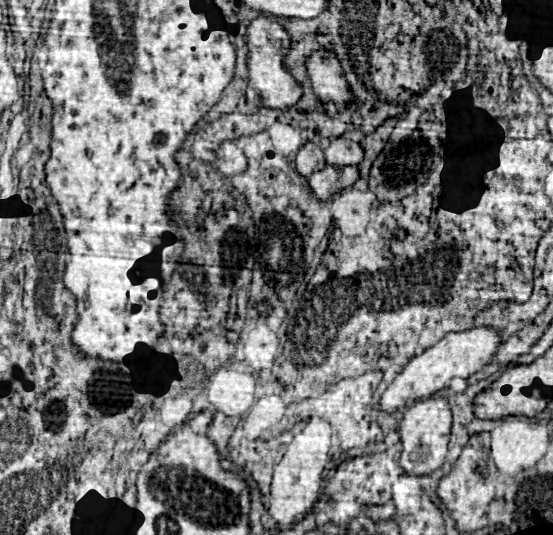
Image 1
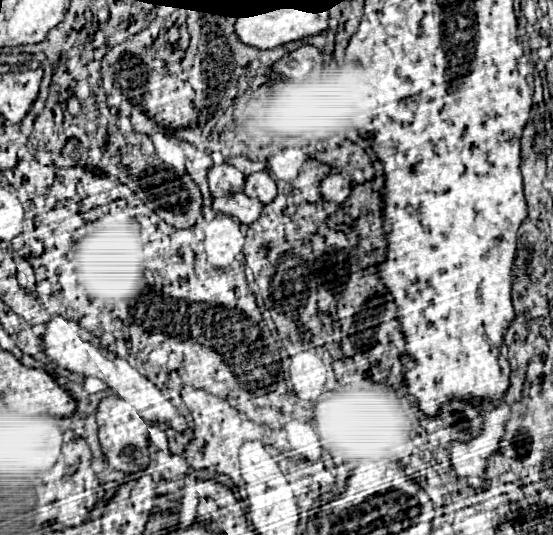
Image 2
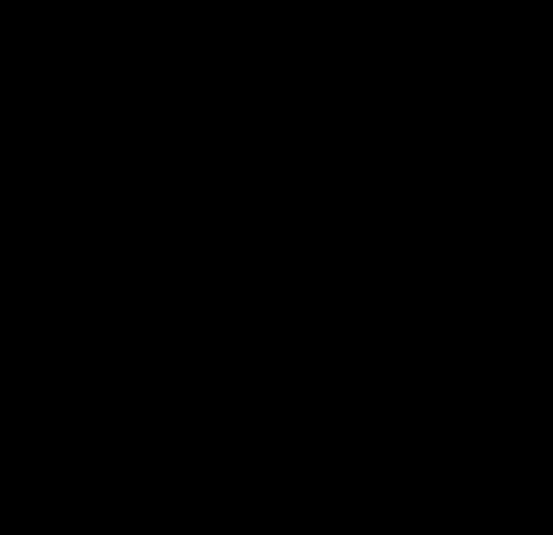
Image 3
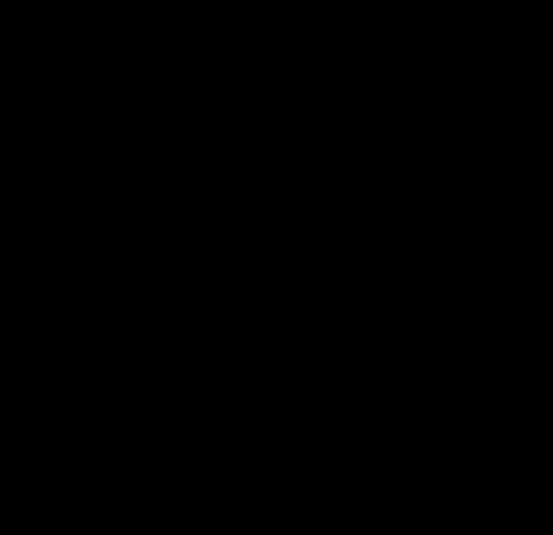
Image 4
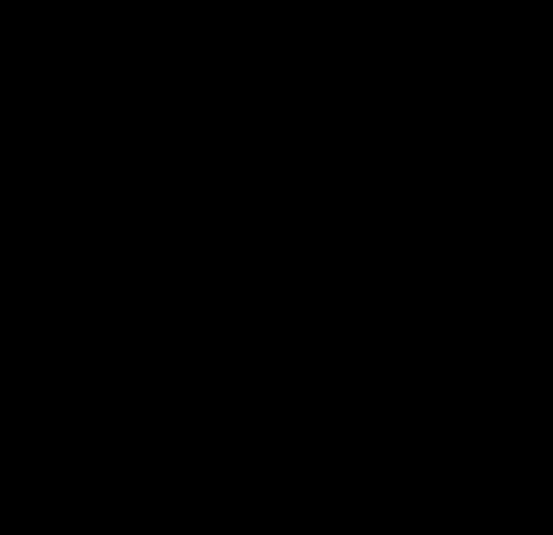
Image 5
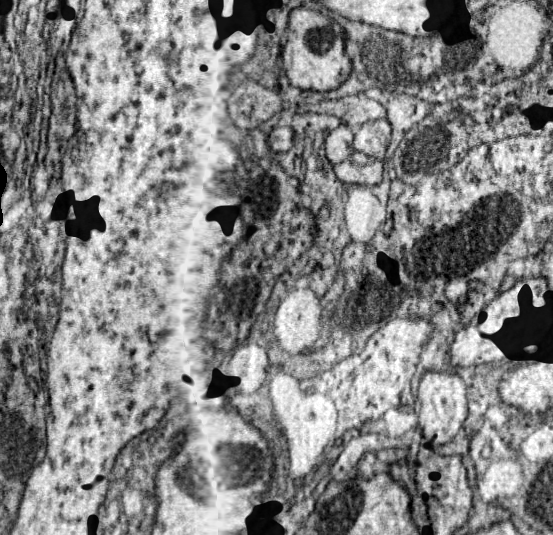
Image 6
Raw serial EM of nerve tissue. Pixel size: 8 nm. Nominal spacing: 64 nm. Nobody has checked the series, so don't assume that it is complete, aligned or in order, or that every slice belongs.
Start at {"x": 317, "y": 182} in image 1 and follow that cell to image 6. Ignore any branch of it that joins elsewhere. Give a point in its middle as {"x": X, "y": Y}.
{"x": 359, "y": 169}

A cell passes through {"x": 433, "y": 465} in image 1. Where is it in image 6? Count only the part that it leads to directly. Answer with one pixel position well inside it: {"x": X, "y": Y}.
{"x": 442, "y": 396}

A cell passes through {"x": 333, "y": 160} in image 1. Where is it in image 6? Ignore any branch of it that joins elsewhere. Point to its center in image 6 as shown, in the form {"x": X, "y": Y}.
{"x": 373, "y": 139}

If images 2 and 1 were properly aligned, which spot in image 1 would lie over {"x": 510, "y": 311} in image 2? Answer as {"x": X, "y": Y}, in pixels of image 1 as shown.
{"x": 62, "y": 283}

